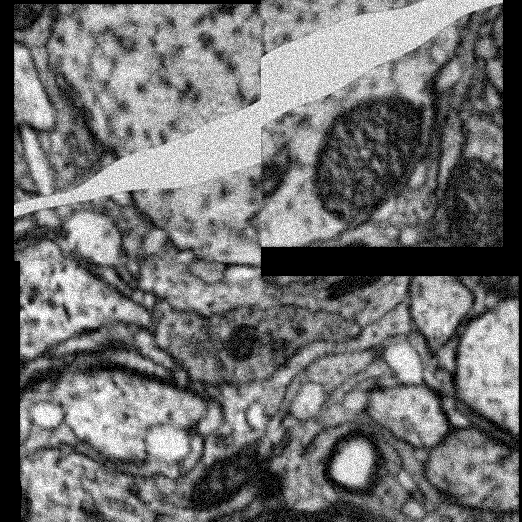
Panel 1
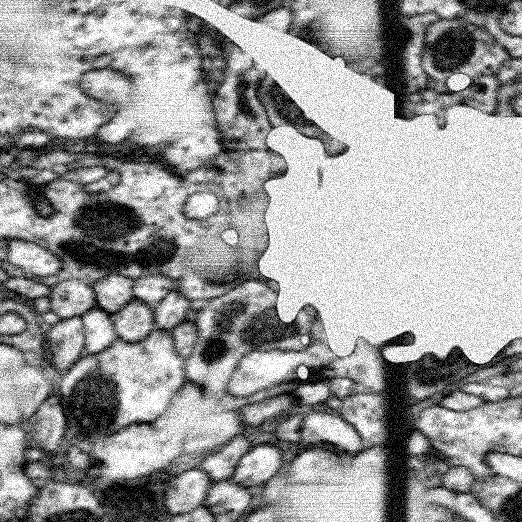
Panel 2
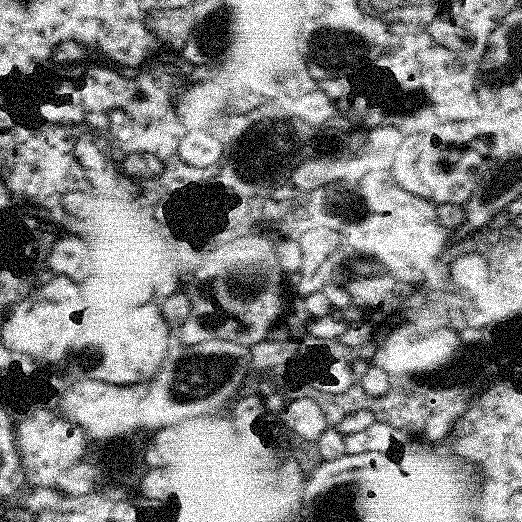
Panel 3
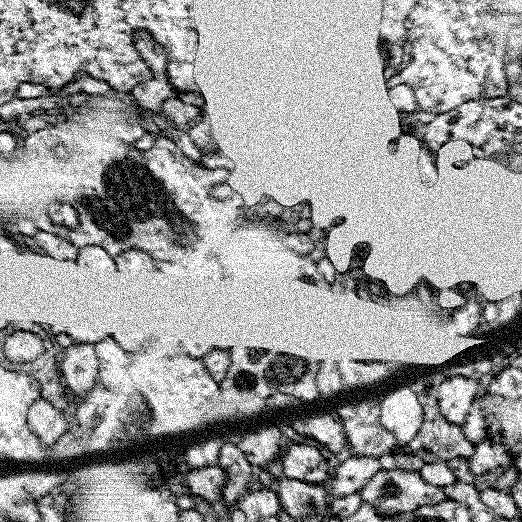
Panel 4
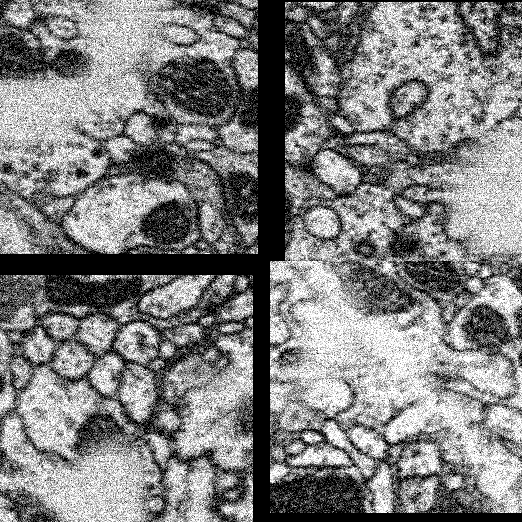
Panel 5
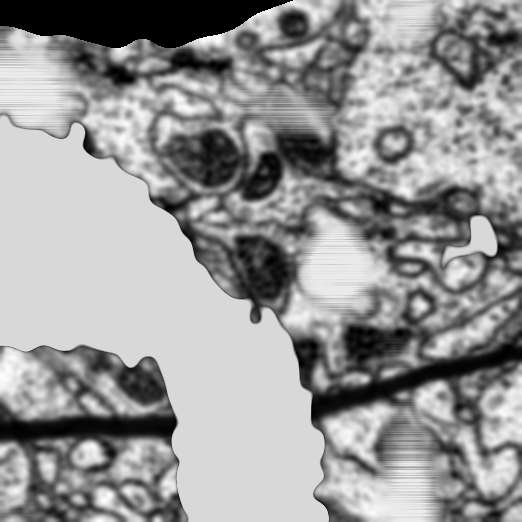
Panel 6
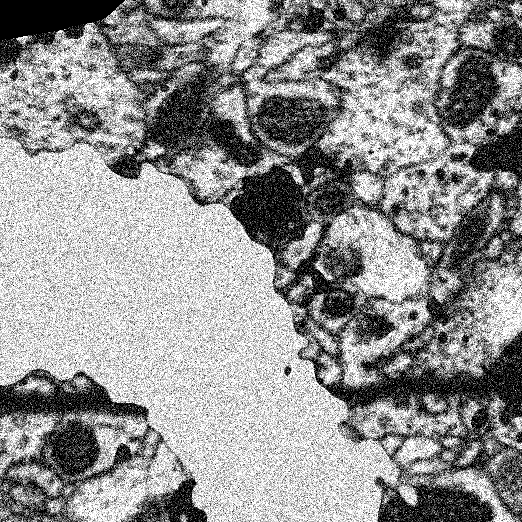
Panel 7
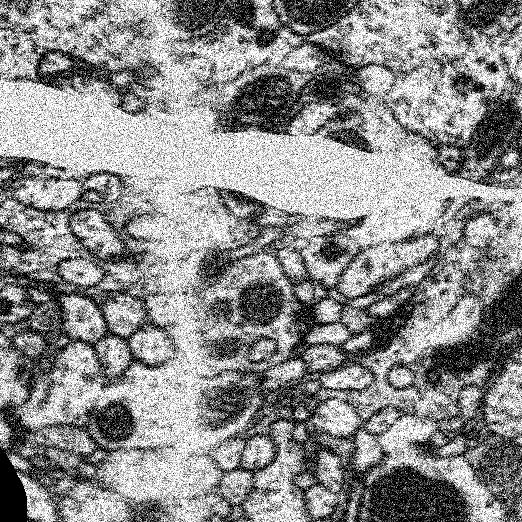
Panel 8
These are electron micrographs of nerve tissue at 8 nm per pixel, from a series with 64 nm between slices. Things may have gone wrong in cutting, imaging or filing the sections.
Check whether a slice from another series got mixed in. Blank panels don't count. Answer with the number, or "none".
1

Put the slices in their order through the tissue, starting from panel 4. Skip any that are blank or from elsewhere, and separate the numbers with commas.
4, 2, 5, 6, 7, 8, 3

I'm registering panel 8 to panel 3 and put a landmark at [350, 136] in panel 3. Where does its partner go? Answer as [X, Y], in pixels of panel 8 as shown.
[344, 82]

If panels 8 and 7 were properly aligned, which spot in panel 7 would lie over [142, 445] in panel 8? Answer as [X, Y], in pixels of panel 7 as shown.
[103, 471]

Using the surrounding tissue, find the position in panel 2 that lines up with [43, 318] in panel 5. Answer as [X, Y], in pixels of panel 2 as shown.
[169, 287]

